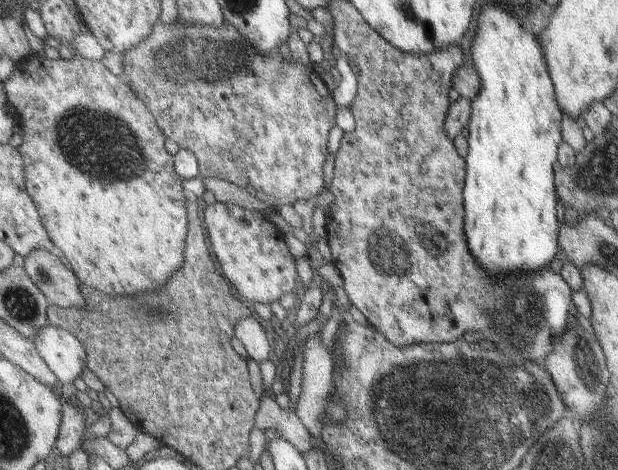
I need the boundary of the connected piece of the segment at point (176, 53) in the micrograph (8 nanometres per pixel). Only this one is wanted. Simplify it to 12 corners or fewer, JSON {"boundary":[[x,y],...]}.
{"boundary":[[172,24],[121,77],[203,177],[317,195],[336,105],[235,25]]}

